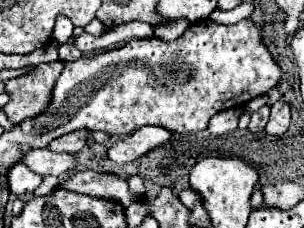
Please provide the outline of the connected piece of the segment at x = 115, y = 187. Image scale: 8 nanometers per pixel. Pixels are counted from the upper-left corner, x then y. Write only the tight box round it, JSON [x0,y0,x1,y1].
[62,171,144,209]

